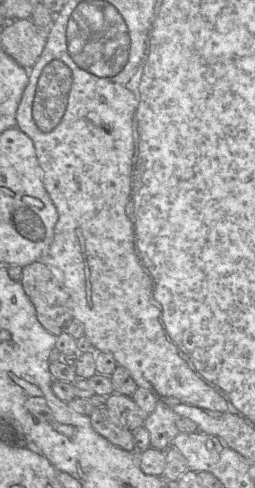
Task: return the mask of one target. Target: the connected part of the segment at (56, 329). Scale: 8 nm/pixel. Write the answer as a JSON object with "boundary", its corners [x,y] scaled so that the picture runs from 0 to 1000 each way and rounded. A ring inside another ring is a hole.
{"boundary":[[[165,535],[102,543],[86,551],[82,582],[137,629],[153,662],[216,689],[255,680],[263,664],[286,654],[271,633],[271,609],[247,580],[220,570],[204,551]]]}

